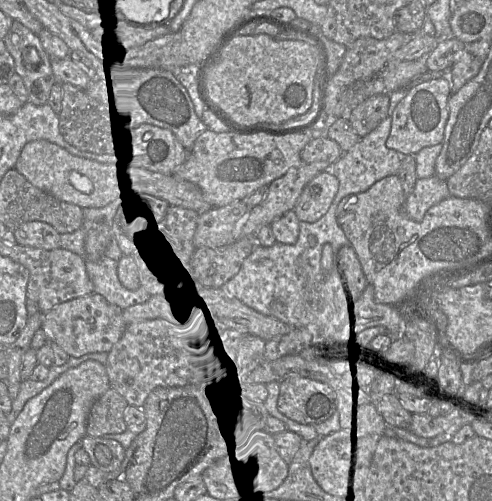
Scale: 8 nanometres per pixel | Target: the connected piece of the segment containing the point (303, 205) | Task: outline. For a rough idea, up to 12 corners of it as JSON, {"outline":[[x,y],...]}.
{"outline":[[316,175],[293,209],[300,222],[313,223],[330,208],[338,179]]}

